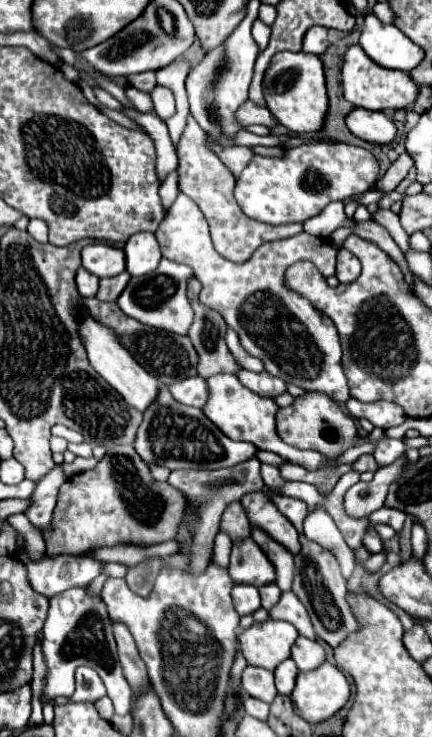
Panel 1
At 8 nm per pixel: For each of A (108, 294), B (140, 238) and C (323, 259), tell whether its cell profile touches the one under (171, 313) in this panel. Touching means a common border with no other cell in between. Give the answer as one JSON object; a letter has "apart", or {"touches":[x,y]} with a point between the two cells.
{"A":{"touches":[123,289]},"B":{"touches":[148,272]},"C":{"touches":[180,262]}}

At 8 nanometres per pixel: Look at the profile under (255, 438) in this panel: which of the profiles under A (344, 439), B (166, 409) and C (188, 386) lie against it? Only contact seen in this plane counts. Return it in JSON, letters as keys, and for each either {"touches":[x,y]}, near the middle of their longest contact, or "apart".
{"A":{"touches":[293,445]},"B":{"touches":[223,432]},"C":{"touches":[208,392]}}

